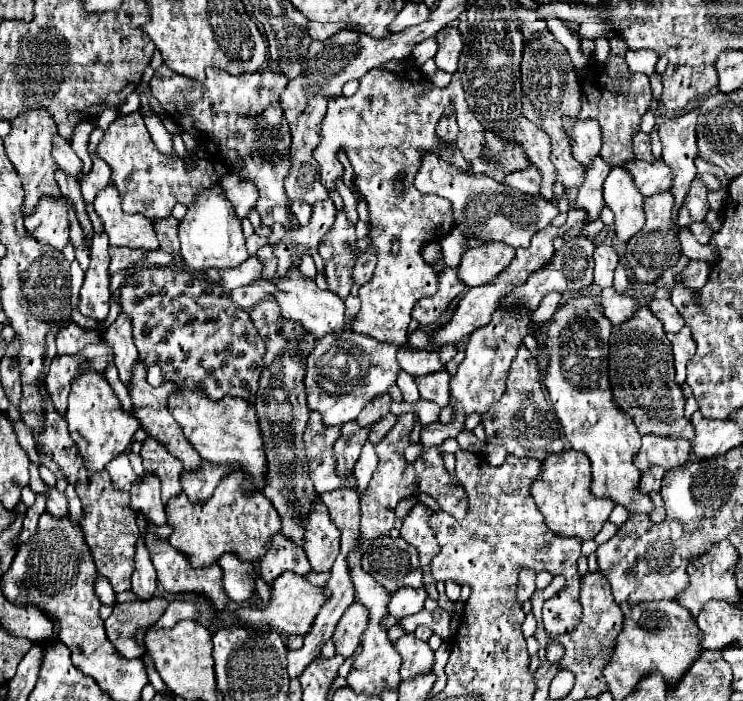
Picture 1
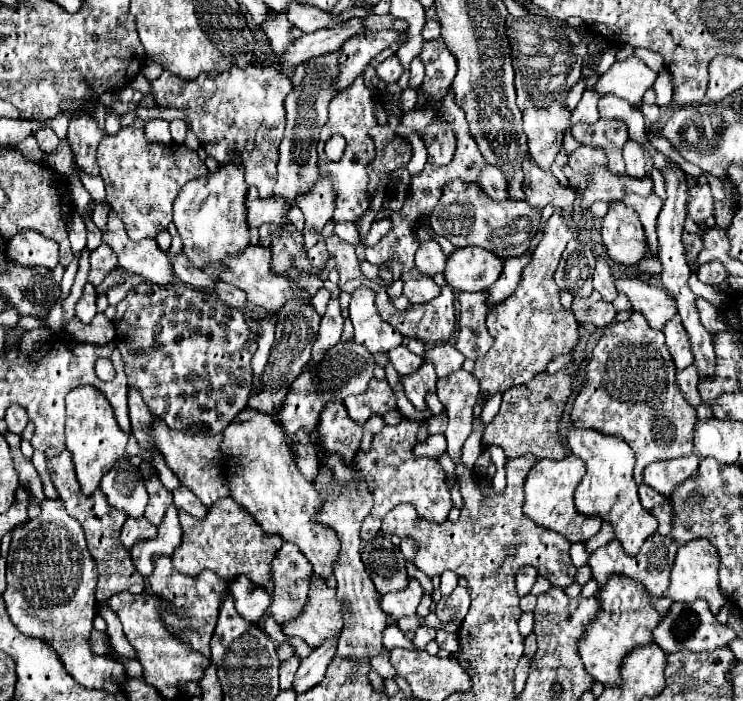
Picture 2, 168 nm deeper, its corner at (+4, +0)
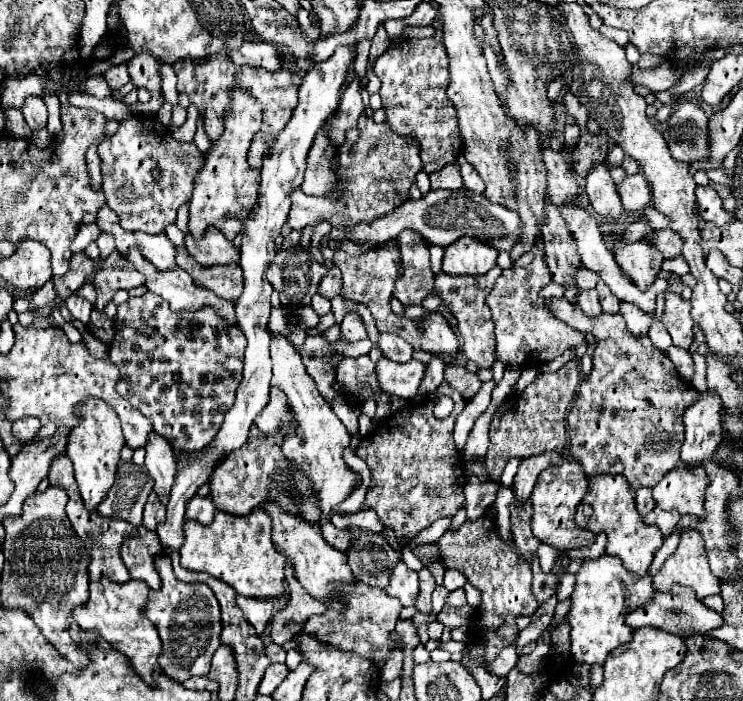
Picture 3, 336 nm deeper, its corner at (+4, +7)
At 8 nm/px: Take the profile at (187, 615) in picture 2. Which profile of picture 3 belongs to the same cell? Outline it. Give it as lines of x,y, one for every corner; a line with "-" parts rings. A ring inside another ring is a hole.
167,554
157,556
155,566
161,578
161,588
149,592
147,618
157,626
163,642
163,656
159,658
159,662
165,674
177,682
183,682
191,676
207,676
213,652
221,646
219,602
209,586
201,584
201,592
197,592
195,584
185,584
177,580
171,570
171,562

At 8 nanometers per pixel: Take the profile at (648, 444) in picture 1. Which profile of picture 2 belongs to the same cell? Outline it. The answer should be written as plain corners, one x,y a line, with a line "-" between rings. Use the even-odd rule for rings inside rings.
697,455
679,457
673,461
655,461
655,465
649,465
643,473
643,483
653,487
657,493
661,493
667,501
671,501
671,495
677,485
697,475
699,459

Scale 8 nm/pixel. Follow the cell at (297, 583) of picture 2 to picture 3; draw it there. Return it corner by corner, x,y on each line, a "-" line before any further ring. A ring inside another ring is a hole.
285,566
285,580
287,580
287,588
289,588
289,600
285,604
285,608
281,608
271,621
270,636
275,644
283,644
293,640
305,620
313,614
321,614
325,610
325,604
321,600
315,600
313,596
309,596
303,586
297,582
295,574
293,574
293,566

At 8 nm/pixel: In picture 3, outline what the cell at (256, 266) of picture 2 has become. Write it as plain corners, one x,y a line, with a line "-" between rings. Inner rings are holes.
209,228
205,238
201,240
193,240
191,236
187,236
185,246
201,266
239,262
239,248
235,248
235,244
229,242
223,232
215,228

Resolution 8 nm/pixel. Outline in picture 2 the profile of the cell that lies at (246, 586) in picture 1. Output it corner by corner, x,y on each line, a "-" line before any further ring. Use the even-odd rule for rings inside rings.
237,577
237,581
229,585
229,593
235,599
237,613
249,623
259,623
271,605
269,593
265,589
249,585
249,581
245,581
243,577

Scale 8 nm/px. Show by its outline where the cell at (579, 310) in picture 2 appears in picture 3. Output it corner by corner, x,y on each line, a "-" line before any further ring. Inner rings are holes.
585,290
585,292
579,292
577,294
577,306
587,314
587,316
599,316
603,310
601,310
601,304
599,304
599,294
597,290

